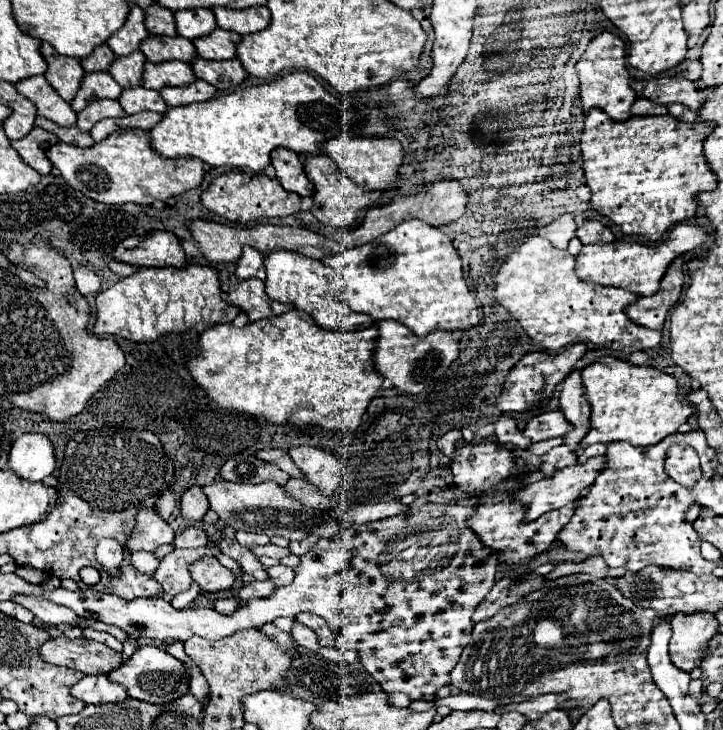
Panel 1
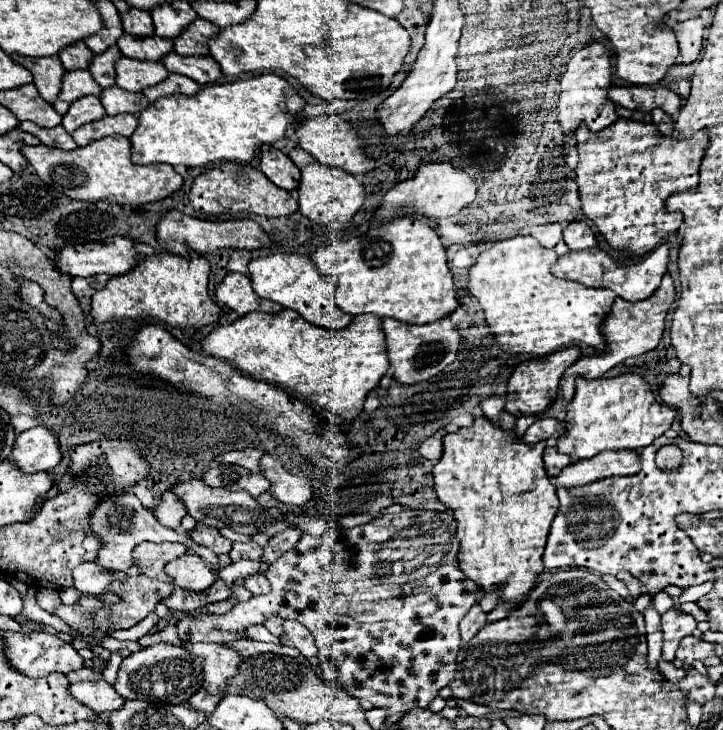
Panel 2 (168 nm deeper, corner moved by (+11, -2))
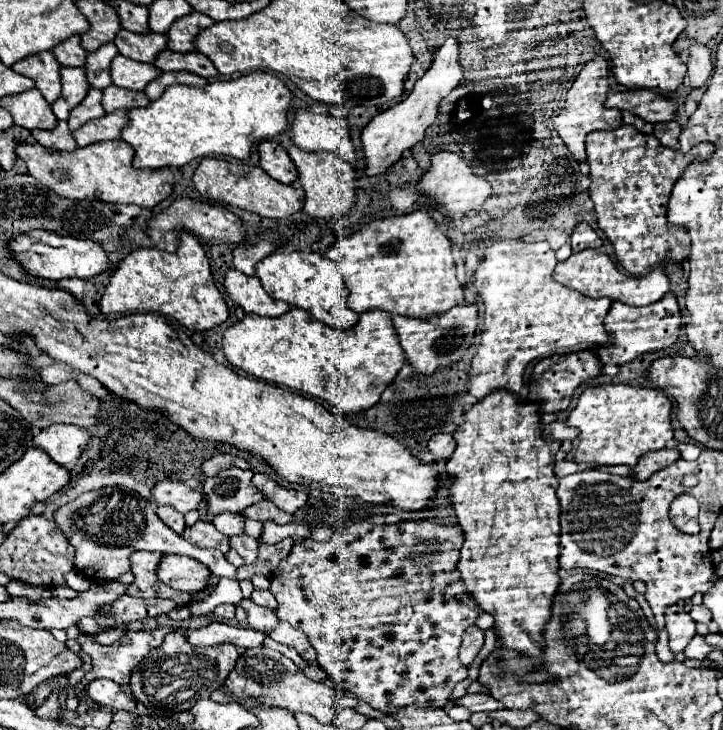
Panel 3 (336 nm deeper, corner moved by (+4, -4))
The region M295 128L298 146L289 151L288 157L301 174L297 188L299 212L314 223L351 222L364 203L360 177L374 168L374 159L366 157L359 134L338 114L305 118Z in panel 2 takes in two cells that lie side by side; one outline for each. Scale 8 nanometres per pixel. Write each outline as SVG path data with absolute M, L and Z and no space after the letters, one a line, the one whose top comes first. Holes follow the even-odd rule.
M338 114L305 118L298 121L295 128L298 146L310 154L316 162L323 163L325 166L340 167L341 170L357 177L361 177L374 168L375 161L364 154L364 145L359 134L356 133L350 122L342 121Z
M297 146L288 153L291 161L300 170L298 184L299 212L314 223L346 223L351 222L364 203L364 187L360 177L347 173L340 167L325 166L316 162L310 154Z

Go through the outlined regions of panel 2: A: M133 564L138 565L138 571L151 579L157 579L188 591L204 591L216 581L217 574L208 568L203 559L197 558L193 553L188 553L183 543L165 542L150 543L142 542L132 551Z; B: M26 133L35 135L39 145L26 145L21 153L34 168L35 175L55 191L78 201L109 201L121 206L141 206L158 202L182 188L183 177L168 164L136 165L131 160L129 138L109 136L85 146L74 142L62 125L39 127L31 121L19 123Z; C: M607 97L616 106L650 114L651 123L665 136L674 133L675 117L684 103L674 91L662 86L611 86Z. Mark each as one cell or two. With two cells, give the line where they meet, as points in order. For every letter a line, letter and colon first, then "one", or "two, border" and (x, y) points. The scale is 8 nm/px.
A: two, border (186, 551), (184, 554), (172, 558), (163, 567), (163, 570), (172, 582)
B: two, border (39, 144), (65, 150), (79, 146)
C: two, border (648, 113), (654, 108), (659, 107), (674, 117)

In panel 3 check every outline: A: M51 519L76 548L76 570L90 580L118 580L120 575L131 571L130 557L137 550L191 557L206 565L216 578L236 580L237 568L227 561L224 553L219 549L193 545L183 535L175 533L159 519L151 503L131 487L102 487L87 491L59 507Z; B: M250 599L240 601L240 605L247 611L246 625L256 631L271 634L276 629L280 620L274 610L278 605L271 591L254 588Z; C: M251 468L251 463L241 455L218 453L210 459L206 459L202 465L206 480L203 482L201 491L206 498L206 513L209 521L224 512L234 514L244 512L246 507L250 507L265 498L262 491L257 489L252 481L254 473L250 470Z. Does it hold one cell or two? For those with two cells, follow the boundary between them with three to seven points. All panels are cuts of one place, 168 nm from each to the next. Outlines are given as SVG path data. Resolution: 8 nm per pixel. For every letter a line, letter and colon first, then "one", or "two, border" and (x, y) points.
A: one
B: two, border (250, 600), (262, 606), (273, 610)
C: two, border (249, 470), (231, 465), (219, 470), (212, 476), (206, 477)

